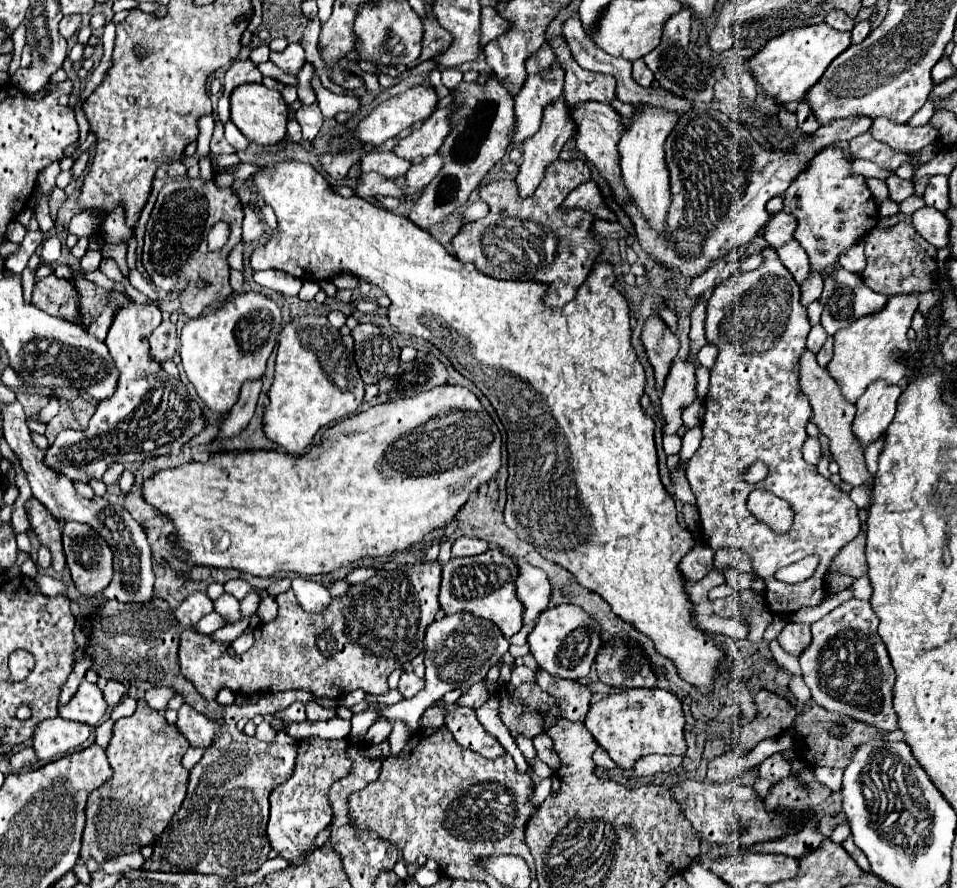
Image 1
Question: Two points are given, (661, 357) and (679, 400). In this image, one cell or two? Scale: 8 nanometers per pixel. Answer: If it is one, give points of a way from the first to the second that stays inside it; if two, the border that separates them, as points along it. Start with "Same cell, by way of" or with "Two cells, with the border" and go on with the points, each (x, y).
Two cells, with the border (661, 396), (661, 394), (663, 393), (664, 385), (666, 384), (666, 377), (670, 372), (670, 367), (672, 366), (674, 359), (677, 358)

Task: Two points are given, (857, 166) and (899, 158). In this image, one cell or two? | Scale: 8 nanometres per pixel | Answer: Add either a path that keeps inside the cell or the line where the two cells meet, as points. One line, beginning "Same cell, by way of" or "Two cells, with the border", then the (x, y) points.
Two cells, with the border (851, 160), (868, 160), (872, 163), (875, 163), (877, 166), (880, 166), (883, 169), (887, 169), (891, 172)

